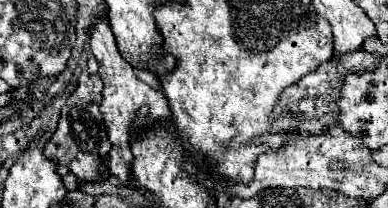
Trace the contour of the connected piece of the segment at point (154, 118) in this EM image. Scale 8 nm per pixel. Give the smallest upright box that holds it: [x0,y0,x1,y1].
[90,19,172,189]

